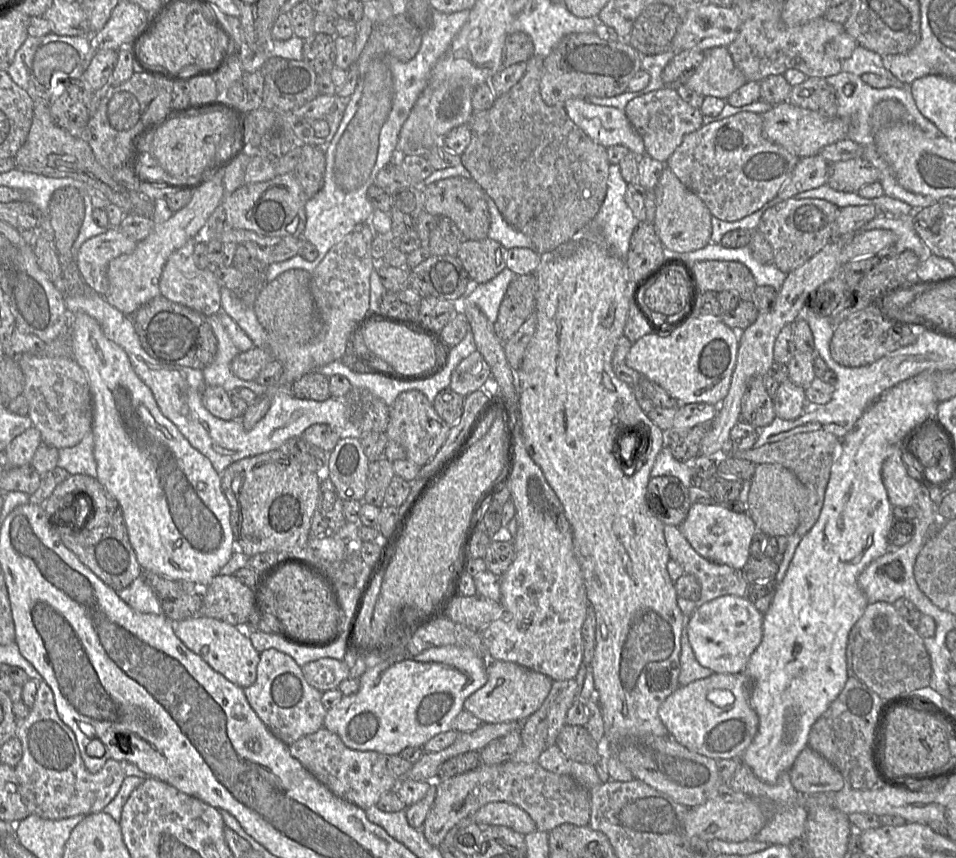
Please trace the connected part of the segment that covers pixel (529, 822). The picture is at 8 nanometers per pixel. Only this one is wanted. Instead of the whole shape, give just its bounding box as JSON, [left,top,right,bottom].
[472,802,536,835]

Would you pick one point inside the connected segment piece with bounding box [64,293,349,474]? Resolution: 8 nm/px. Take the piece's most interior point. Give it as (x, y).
(177, 390)

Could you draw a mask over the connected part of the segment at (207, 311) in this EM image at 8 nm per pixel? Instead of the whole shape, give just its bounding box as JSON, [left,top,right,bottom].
[160,239,221,317]

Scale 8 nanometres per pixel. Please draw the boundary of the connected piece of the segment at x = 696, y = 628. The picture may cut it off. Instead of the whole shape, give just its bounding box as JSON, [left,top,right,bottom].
[687,595,763,673]

